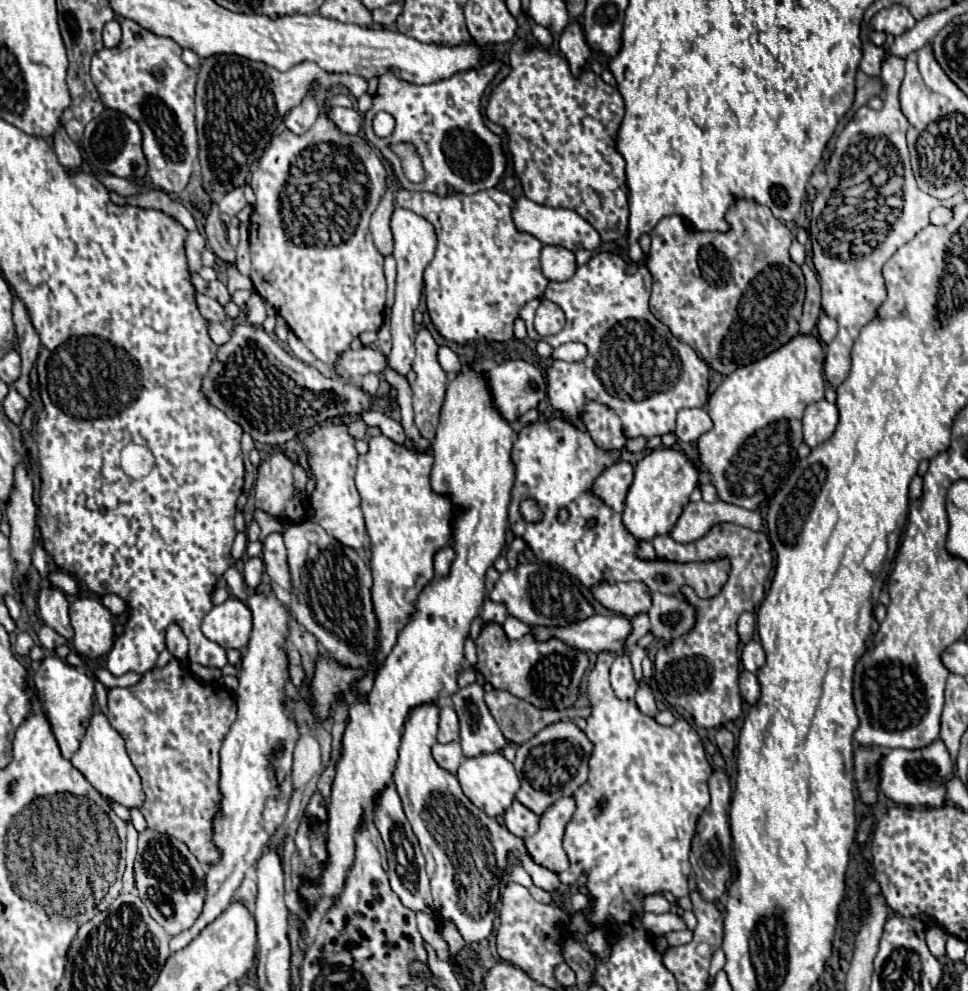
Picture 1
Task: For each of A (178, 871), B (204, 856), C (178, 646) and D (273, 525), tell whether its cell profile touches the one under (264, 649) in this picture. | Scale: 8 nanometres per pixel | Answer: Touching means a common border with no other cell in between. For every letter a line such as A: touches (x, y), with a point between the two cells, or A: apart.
A: touches (201, 908)
B: touches (218, 781)
C: apart
D: apart

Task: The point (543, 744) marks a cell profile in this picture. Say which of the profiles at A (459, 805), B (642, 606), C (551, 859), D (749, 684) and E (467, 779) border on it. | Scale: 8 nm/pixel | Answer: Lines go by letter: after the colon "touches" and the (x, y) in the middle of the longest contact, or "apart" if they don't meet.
A: apart
B: apart
C: touches (555, 801)
D: apart
E: touches (518, 779)

